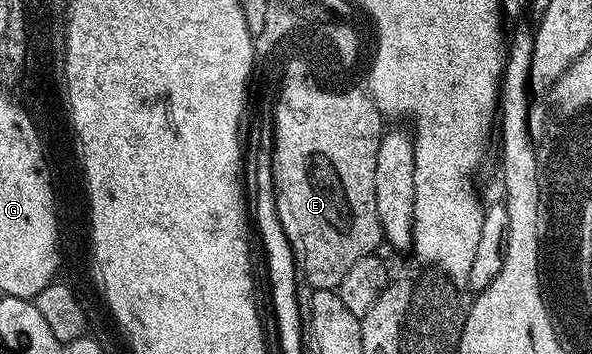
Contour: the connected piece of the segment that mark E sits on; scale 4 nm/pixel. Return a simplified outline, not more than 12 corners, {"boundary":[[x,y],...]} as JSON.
{"boundary":[[293,63],[273,107],[279,221],[302,280],[382,246],[383,117]]}

